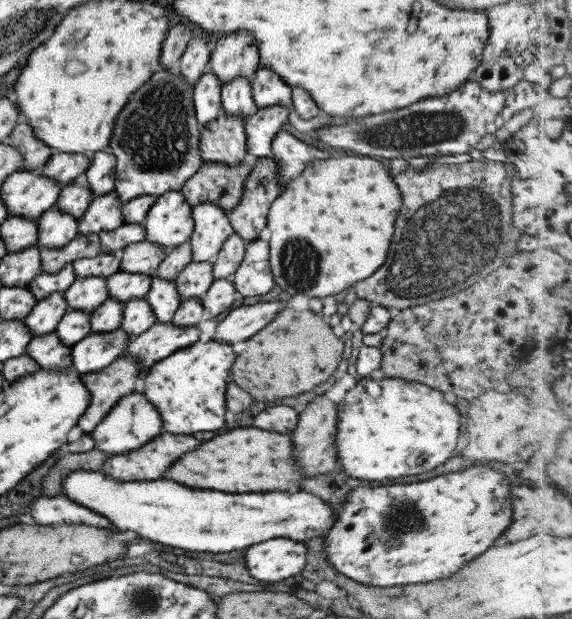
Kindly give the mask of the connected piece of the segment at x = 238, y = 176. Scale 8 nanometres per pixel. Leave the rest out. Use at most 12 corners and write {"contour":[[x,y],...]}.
{"contour":[[203,160],[179,191],[191,208],[239,203],[251,165]]}

